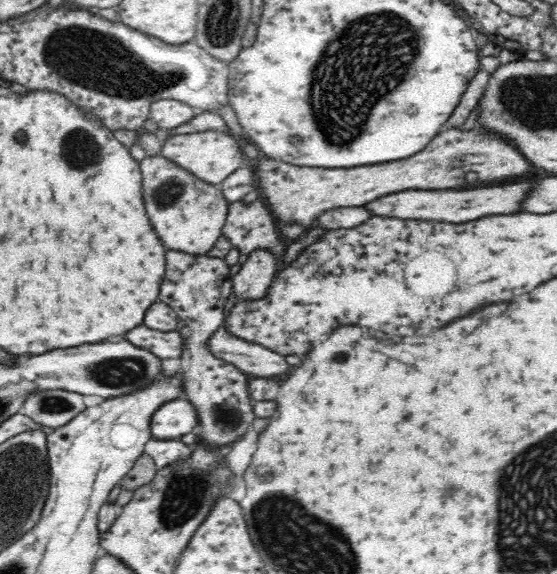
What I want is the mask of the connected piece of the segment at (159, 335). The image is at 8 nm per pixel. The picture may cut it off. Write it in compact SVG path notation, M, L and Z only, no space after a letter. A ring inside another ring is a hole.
M143 324L131 330L129 334L125 334L125 338L121 339L131 341L134 346L147 350L160 359L179 358L184 348L183 339L177 330L163 332L147 328Z

